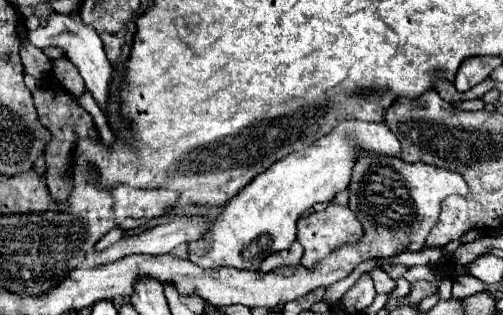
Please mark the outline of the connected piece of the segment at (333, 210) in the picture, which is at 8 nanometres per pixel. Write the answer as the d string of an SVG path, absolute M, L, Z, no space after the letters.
M330 203L324 211L298 219L298 243L304 247L300 263L304 267L312 267L344 243L356 243L360 235L362 225L352 211Z

